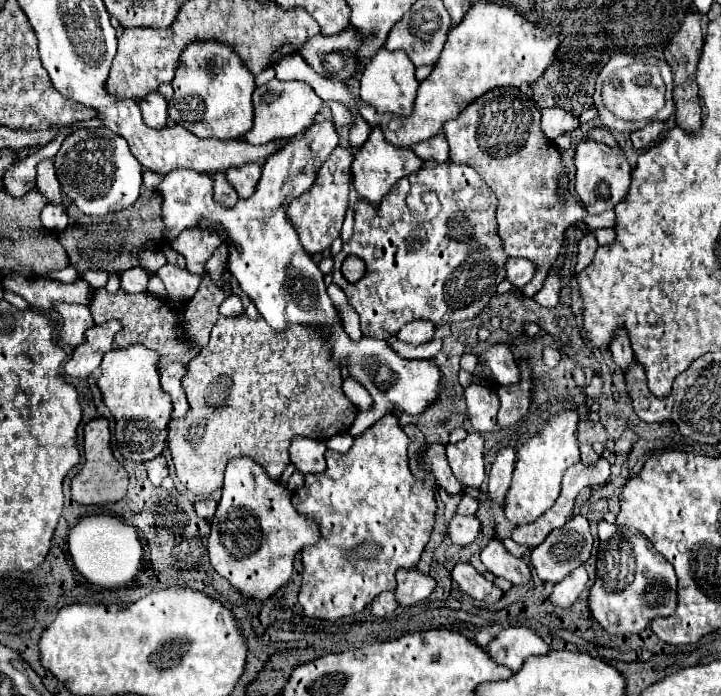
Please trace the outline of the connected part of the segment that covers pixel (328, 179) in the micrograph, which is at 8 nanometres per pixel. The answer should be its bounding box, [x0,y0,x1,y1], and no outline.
[289,147,353,255]

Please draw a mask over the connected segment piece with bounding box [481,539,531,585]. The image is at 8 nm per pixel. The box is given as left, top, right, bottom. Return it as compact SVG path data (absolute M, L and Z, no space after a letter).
M491 539L483 551L481 551L481 561L487 567L487 571L491 571L495 577L503 577L507 581L511 581L513 585L525 585L531 579L531 571L527 567L527 563L523 559L513 557L503 541L499 539Z

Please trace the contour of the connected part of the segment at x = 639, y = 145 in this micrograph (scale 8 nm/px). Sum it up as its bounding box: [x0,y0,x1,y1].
[631,121,663,149]

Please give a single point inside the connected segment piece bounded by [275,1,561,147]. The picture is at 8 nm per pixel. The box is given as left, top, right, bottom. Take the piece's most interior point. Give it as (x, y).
(493, 46)

